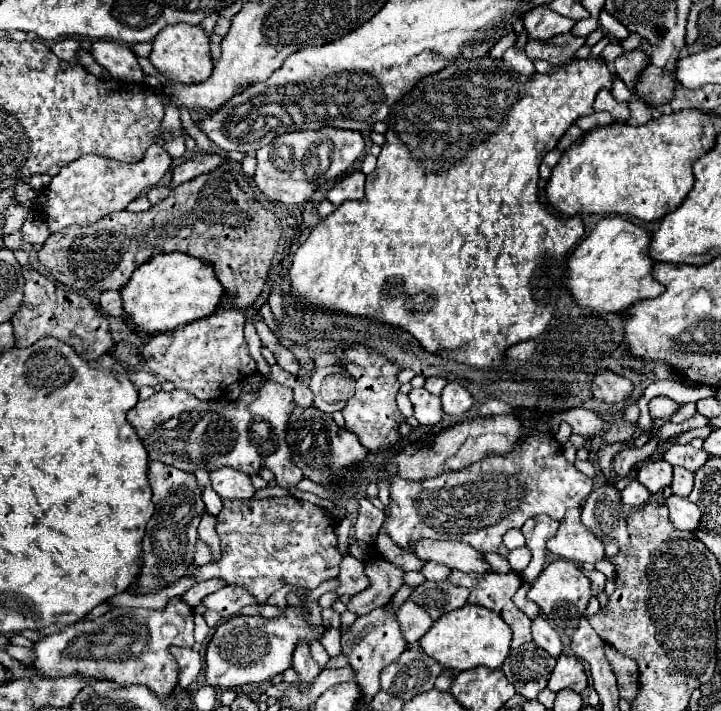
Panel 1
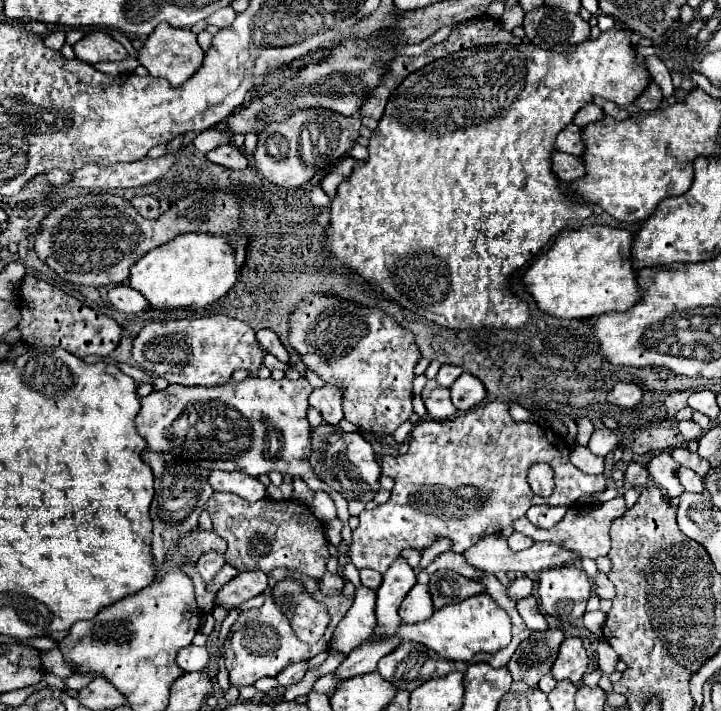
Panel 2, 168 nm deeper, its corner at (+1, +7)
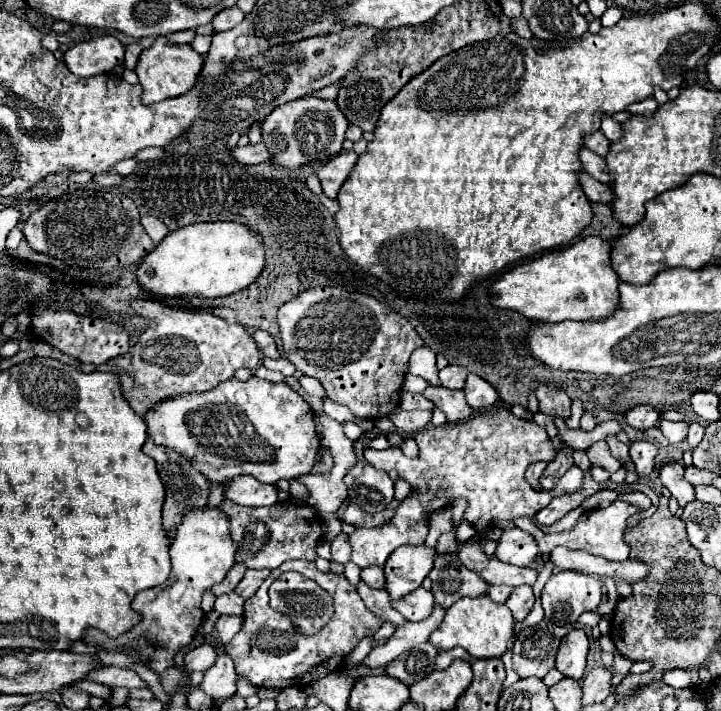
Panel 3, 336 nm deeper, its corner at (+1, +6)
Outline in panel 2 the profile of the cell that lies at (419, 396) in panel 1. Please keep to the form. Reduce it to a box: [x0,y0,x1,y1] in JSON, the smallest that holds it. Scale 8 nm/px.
[421,380,457,420]

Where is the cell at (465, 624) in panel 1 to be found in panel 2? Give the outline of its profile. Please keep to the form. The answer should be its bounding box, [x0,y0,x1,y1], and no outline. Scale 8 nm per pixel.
[399,592,511,664]

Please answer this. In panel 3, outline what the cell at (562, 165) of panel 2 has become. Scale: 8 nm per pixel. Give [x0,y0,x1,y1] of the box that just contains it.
[581,173,613,205]

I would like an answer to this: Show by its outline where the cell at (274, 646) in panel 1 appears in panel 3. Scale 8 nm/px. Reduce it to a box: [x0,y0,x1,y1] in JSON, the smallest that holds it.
[225,561,383,689]

